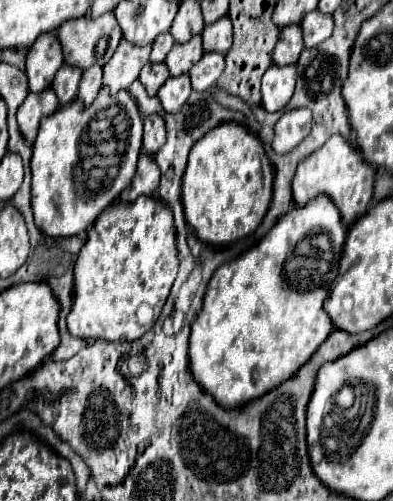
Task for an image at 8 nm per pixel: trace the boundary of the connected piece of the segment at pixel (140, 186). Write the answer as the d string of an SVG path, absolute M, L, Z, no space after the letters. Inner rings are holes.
M142 151L142 155L138 157L138 171L136 171L134 179L130 181L130 187L126 187L122 191L120 199L132 203L140 195L152 195L158 187L158 179L160 179L158 165L154 163L154 159L148 153Z

